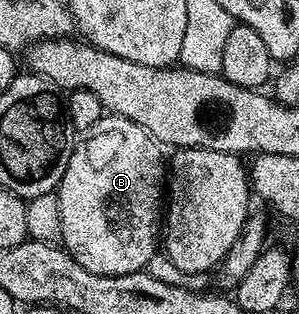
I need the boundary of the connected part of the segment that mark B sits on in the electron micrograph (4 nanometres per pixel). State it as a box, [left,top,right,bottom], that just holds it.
[58,113,164,275]

